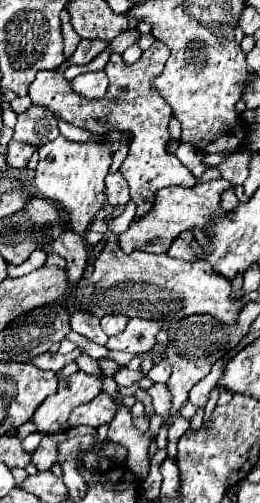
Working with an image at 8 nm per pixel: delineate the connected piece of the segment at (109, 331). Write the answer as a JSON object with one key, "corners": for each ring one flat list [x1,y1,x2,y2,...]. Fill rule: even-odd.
{"corners":[[106,314,106,316,102,318,102,330,104,330,104,334,106,334,106,336,114,336,114,334,118,334,118,330,120,330,120,332,124,330,126,322,128,322,128,318,126,318,126,316]]}

